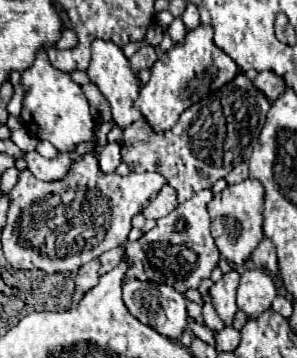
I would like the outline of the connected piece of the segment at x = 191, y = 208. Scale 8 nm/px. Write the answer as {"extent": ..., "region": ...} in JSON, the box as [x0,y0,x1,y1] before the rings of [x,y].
{"extent":[124,189,220,293],"region":[[[202,189],[184,205],[178,205],[172,213],[156,221],[156,227],[144,233],[138,241],[124,245],[124,261],[130,263],[126,279],[140,279],[152,283],[164,283],[178,293],[198,289],[202,279],[208,279],[212,269],[218,267],[220,253],[210,237],[210,217],[206,205],[212,199],[210,189]]]}

